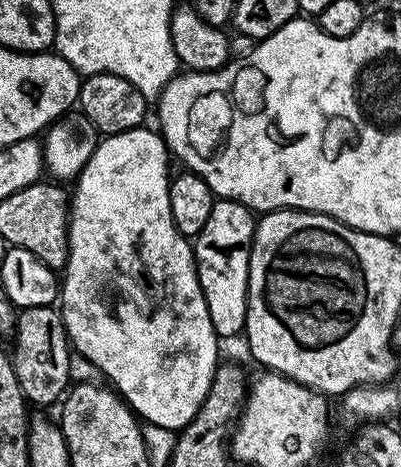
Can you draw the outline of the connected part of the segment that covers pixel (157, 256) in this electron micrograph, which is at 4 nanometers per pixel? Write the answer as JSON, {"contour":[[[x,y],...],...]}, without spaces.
{"contour":[[[139,128],[123,134],[111,134],[103,137],[94,149],[94,155],[73,183],[75,186],[74,190],[72,189],[68,227],[70,255],[66,261],[64,277],[60,282],[60,309],[62,323],[66,326],[66,336],[70,340],[71,347],[86,358],[94,366],[95,371],[102,372],[103,370],[111,378],[109,381],[112,383],[113,389],[126,399],[127,406],[134,411],[135,415],[150,426],[181,432],[194,419],[196,412],[202,407],[208,396],[210,385],[214,379],[214,370],[220,364],[220,357],[218,358],[220,339],[212,328],[206,297],[202,291],[202,285],[198,282],[198,272],[191,243],[178,231],[172,220],[170,211],[172,173],[170,174],[170,166],[166,163],[166,158],[168,159],[166,139],[162,137],[161,133],[154,131],[153,134],[152,131],[146,129]]]}

